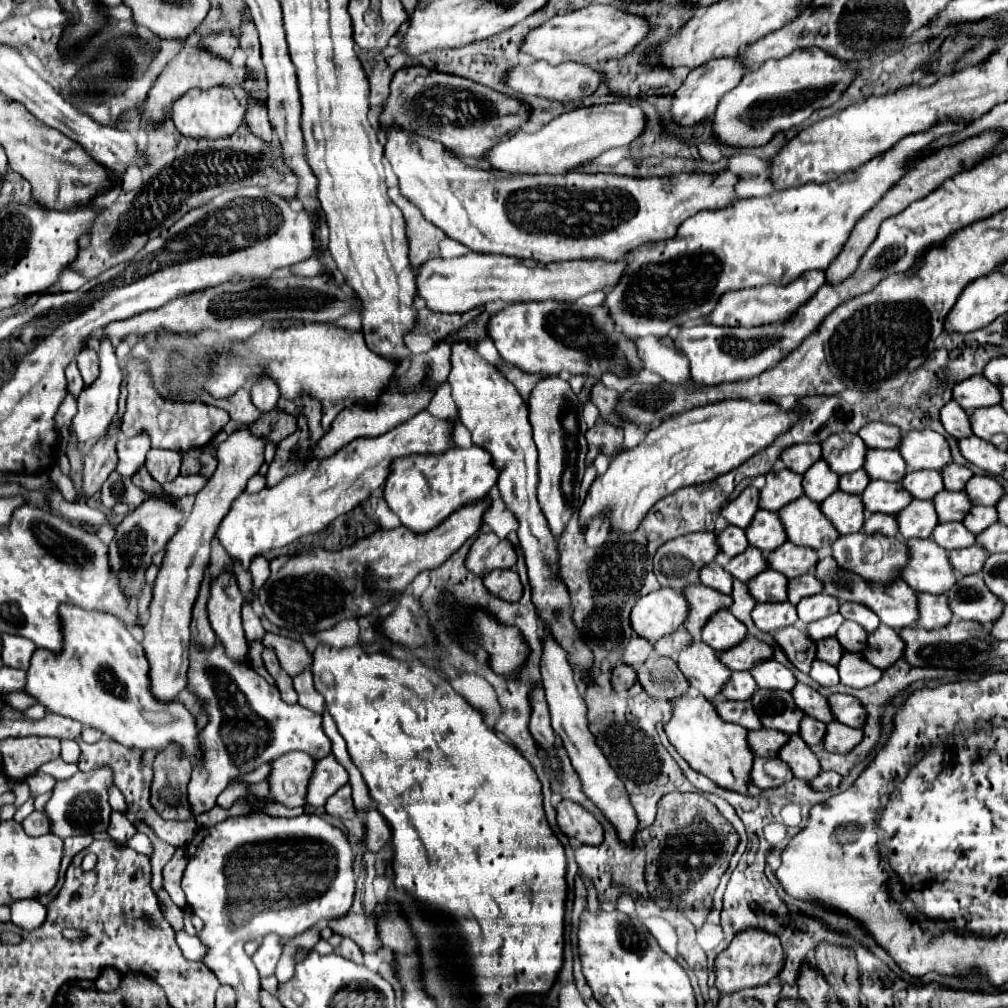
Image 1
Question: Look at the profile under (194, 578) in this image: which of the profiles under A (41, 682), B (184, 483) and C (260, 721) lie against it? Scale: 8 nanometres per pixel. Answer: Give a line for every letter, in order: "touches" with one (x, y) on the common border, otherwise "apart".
A: touches (149, 675)
B: touches (202, 488)
C: touches (189, 664)

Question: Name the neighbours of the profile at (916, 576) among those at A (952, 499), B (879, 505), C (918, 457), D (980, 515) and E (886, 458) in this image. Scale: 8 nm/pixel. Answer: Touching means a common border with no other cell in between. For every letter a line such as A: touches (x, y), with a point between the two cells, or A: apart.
A: apart
B: apart
C: apart
D: apart
E: apart

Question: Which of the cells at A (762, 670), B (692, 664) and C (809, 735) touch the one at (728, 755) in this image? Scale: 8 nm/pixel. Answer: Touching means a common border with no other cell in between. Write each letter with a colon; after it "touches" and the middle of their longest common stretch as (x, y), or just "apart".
A: apart
B: touches (704, 696)
C: apart

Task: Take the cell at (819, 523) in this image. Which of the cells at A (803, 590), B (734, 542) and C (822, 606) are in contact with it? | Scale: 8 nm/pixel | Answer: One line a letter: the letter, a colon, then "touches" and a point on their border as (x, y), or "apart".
A: apart
B: apart
C: apart

